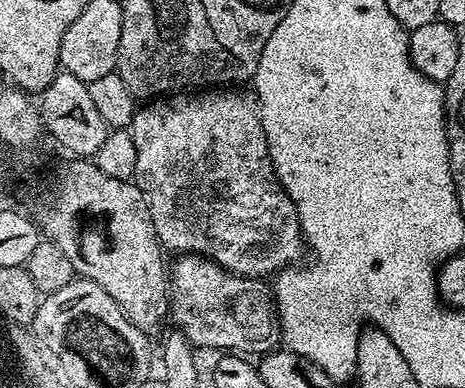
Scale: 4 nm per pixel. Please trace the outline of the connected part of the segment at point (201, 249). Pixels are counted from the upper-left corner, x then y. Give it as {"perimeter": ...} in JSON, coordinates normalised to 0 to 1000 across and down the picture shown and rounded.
{"perimeter":[[[482,224],[471,235],[398,235],[376,245],[355,245],[303,268],[295,278],[280,325],[280,340],[288,358],[288,389],[292,392],[292,418],[288,420],[292,454],[288,464],[323,534],[323,564],[331,575],[331,595],[355,644],[368,647],[372,642],[372,655],[378,657],[447,662],[460,678],[475,683],[480,693],[488,693],[495,704],[508,704],[516,714],[576,719],[600,704],[604,693],[634,686],[643,675],[637,670],[649,657],[656,660],[658,634],[654,606],[645,598],[641,544],[632,534],[624,503],[602,477],[585,428],[581,389],[572,369],[572,338],[563,327],[559,268],[551,260],[548,237],[508,237],[516,235],[499,224]]]}

